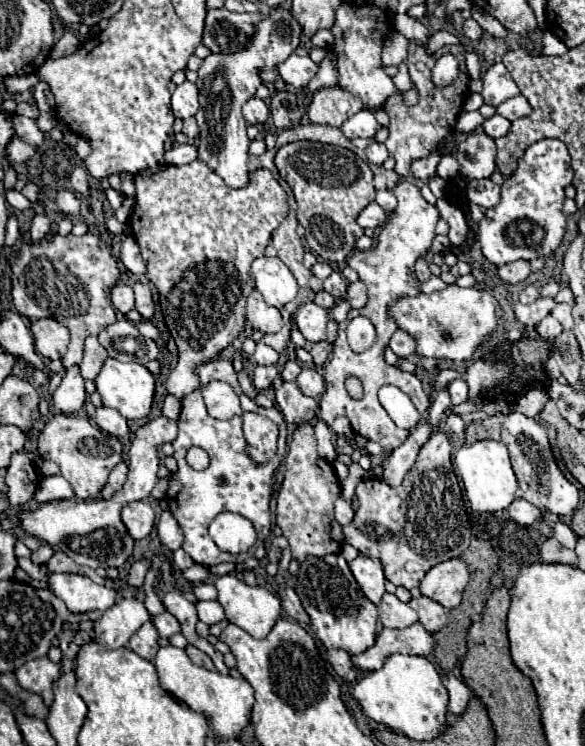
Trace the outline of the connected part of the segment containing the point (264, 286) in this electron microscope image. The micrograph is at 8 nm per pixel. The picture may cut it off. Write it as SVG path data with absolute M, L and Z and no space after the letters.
M256 258L252 262L252 276L256 290L264 296L266 304L282 310L284 304L296 298L298 284L292 272L280 258Z

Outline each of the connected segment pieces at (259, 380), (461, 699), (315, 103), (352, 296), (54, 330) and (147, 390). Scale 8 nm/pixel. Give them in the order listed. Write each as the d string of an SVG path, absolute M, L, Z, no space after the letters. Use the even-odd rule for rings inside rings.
M256 366L252 382L254 382L256 390L266 390L276 376L278 376L278 368L276 366Z
M444 674L442 678L444 678L444 686L450 692L448 710L458 716L458 714L462 714L466 710L466 704L468 704L468 700L472 696L472 690L462 680L458 680L454 674Z
M334 86L322 88L314 94L308 106L308 118L312 124L340 128L342 122L346 122L346 118L350 118L358 110L362 110L360 98Z
M360 280L354 282L354 284L350 284L350 286L348 286L348 292L346 292L346 300L350 302L352 308L362 308L362 306L366 306L366 302L368 302L366 286L364 286Z
M42 318L34 320L30 326L36 342L36 352L50 358L50 360L60 360L66 354L68 346L68 330L54 318Z
M108 358L94 382L96 382L96 390L98 390L104 406L116 408L128 420L148 416L150 406L152 406L152 396L154 396L154 376L146 370L146 366L142 366L138 362L124 364L114 358Z

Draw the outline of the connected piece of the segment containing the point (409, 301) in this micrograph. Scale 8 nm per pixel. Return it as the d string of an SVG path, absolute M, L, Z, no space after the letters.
M456 284L432 294L420 292L416 296L400 296L390 306L388 314L398 328L416 340L418 356L444 358L452 362L468 362L498 326L494 296L486 290L460 288Z

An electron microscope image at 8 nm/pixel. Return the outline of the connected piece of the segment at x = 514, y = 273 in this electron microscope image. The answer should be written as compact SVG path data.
M516 260L516 262L510 262L510 264L498 268L500 278L508 284L518 284L518 282L526 280L530 276L530 272L532 272L532 266L526 260Z

